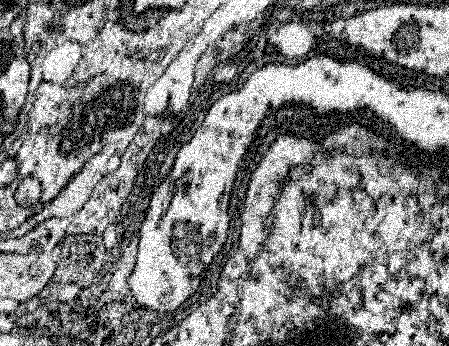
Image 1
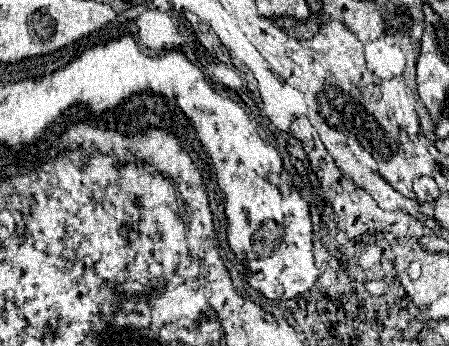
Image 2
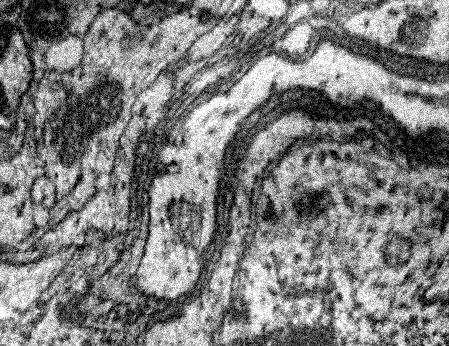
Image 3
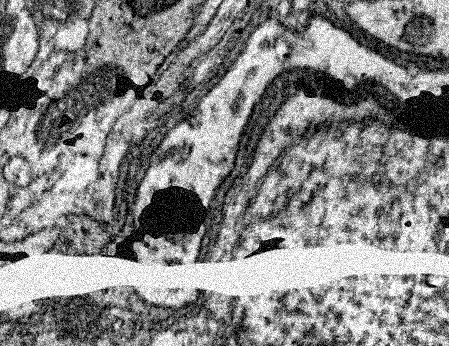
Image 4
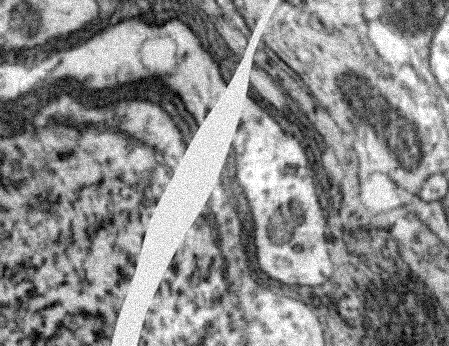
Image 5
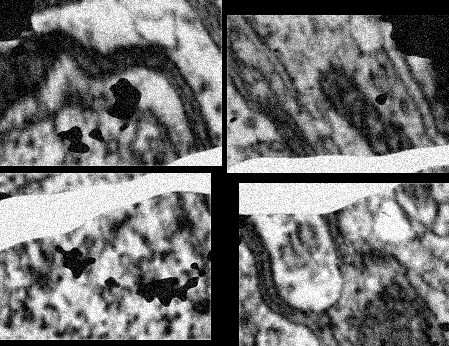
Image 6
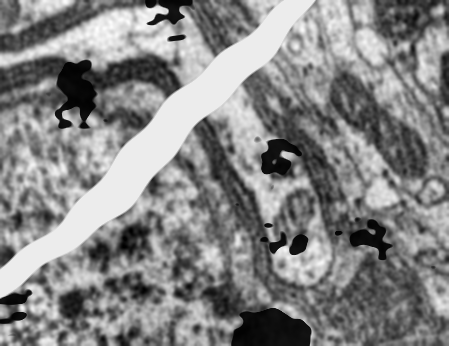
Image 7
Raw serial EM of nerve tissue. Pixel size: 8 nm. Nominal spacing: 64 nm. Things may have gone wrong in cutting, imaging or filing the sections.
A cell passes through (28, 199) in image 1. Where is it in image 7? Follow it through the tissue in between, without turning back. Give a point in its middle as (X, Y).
(434, 191)

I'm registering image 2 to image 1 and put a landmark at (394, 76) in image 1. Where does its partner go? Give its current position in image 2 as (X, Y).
(51, 71)

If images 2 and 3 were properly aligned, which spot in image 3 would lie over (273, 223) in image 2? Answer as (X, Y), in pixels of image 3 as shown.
(182, 209)

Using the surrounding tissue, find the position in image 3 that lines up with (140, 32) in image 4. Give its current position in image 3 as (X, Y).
(144, 37)

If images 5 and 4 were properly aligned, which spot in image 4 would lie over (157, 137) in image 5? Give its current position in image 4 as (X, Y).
(286, 128)

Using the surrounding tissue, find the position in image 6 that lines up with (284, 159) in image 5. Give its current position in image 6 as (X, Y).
(255, 140)

